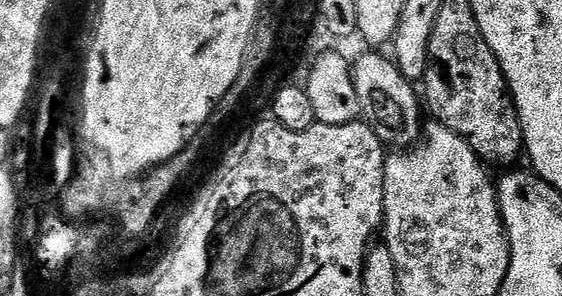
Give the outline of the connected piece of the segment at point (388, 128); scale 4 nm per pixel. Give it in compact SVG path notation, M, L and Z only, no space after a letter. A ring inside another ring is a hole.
M368 52L353 63L351 76L358 94L363 117L375 124L380 141L392 148L408 148L422 136L420 102L412 88L413 83L397 68L395 61L384 58L383 53ZM377 122L377 123L376 123ZM392 145L392 146L391 146Z

